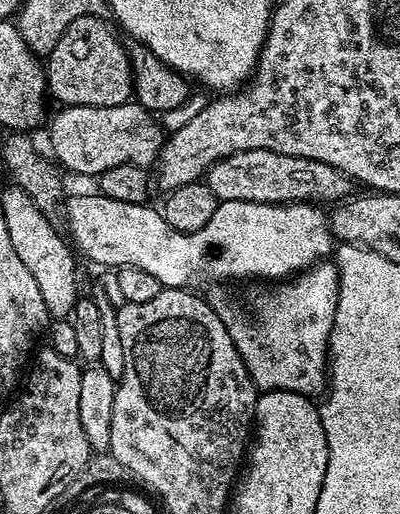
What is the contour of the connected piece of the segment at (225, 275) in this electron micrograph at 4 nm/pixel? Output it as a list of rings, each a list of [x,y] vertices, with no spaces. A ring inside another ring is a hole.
[[[92,193],[93,195],[73,195],[68,196],[67,202],[63,207],[63,216],[65,215],[65,223],[69,226],[68,238],[71,240],[72,246],[78,252],[82,251],[87,258],[93,263],[102,263],[105,267],[116,269],[119,267],[138,267],[139,269],[147,269],[147,273],[151,273],[161,283],[162,287],[183,287],[188,288],[189,282],[197,275],[197,270],[206,271],[213,279],[269,279],[265,281],[284,281],[302,271],[307,267],[312,267],[318,261],[325,261],[330,258],[331,252],[335,247],[335,240],[332,231],[329,230],[329,215],[326,214],[320,206],[312,203],[252,203],[251,201],[227,201],[226,203],[218,202],[215,213],[211,213],[211,221],[207,221],[207,225],[203,225],[203,229],[199,229],[195,233],[179,233],[175,229],[171,229],[167,225],[167,221],[161,216],[160,210],[153,205],[138,205],[136,203],[128,203],[127,201],[115,201],[111,197],[100,193]]]

